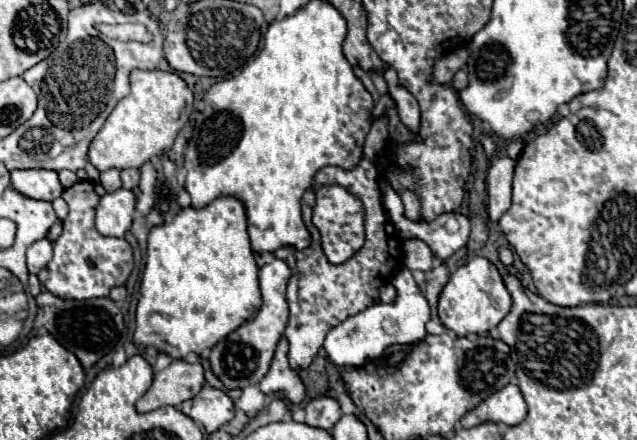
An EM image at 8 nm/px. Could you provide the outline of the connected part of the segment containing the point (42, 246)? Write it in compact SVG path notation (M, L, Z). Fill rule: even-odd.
M41 239L37 243L33 243L29 249L27 249L27 267L29 267L29 273L37 275L53 257L53 247L51 247L51 241L49 239Z

